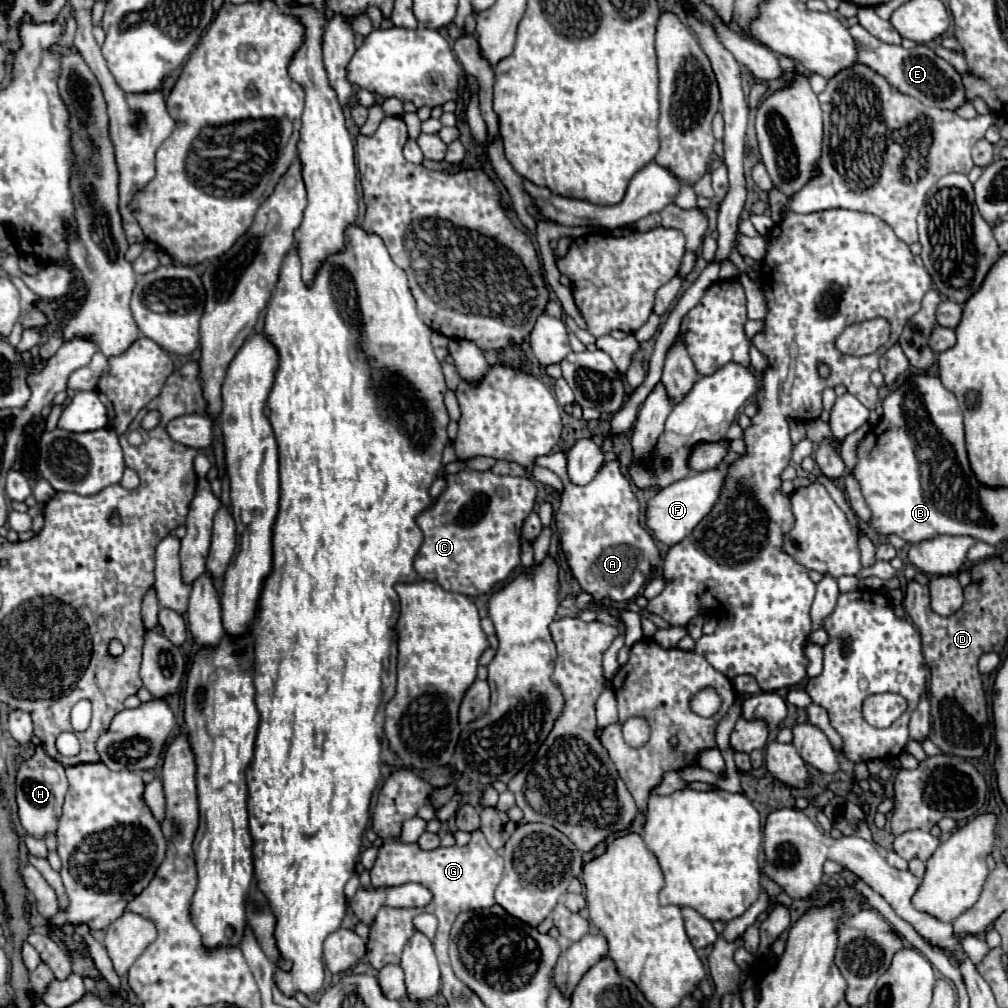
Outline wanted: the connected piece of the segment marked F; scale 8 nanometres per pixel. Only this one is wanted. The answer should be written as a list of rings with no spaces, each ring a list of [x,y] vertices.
[[[706,470],[706,472],[692,474],[688,478],[682,478],[674,484],[670,484],[668,488],[652,494],[648,498],[648,506],[646,506],[648,530],[652,530],[652,534],[666,546],[678,544],[706,516],[706,510],[710,510],[710,506],[714,506],[714,502],[718,500],[720,488],[722,488],[722,472]]]

